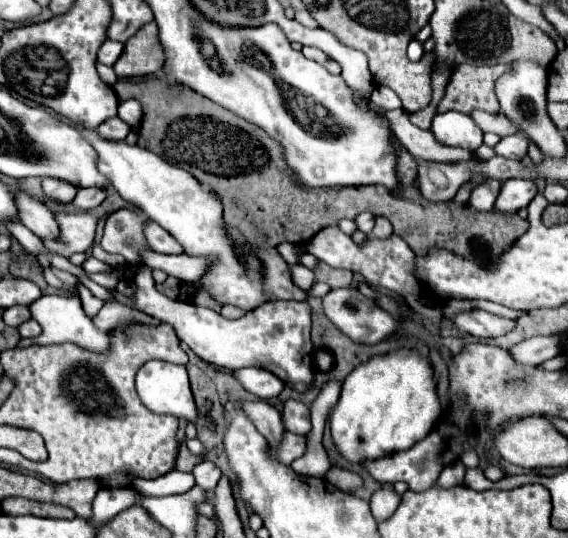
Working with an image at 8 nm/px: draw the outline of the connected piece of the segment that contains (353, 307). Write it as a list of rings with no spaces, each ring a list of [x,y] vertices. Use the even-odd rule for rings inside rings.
[[[335,288],[327,292],[323,296],[323,312],[345,336],[359,344],[377,344],[397,330],[397,320],[393,316],[389,316],[373,300],[365,298],[359,290],[353,288]]]

